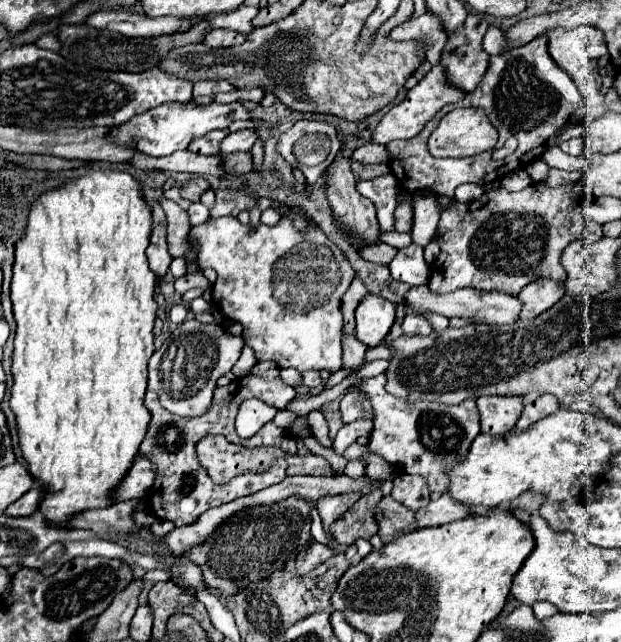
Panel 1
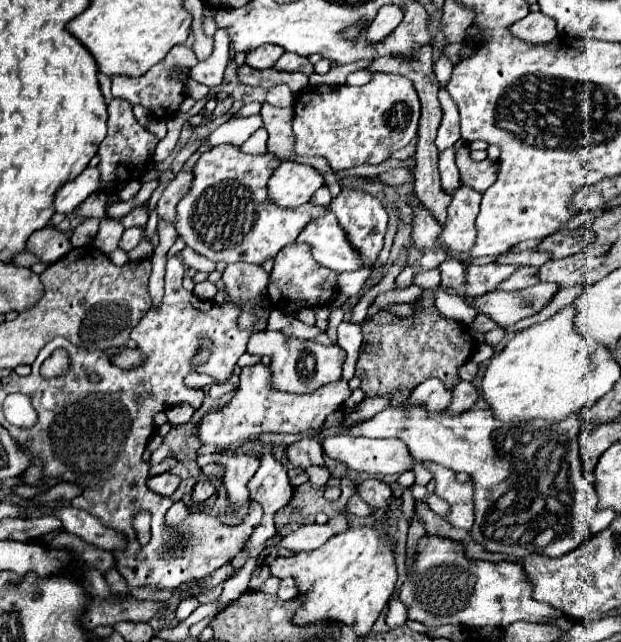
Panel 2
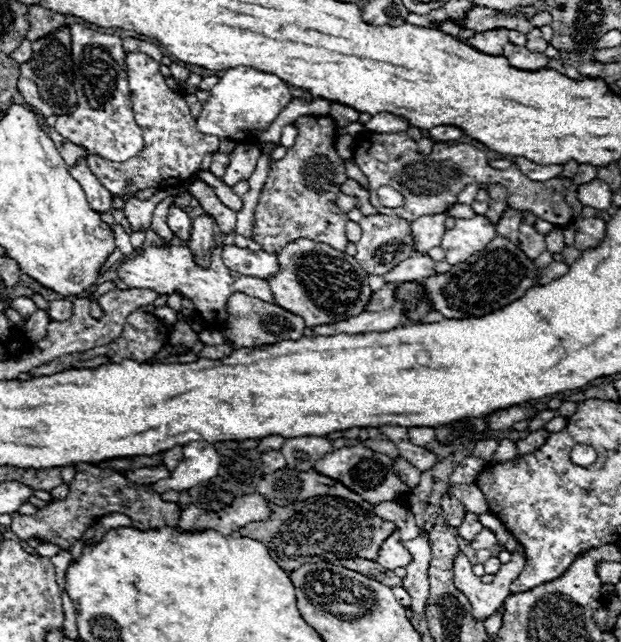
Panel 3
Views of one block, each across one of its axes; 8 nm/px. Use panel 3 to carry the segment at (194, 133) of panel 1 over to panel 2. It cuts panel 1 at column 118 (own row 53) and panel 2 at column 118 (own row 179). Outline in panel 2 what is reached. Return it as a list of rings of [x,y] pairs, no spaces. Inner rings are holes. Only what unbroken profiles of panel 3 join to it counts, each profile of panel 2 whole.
[[[112,98],[112,102],[108,104],[108,136],[102,140],[100,148],[98,148],[98,156],[100,156],[100,192],[106,194],[114,194],[120,190],[120,186],[132,182],[132,180],[142,180],[144,172],[148,170],[152,158],[154,158],[154,150],[158,144],[158,136],[154,136],[150,130],[142,128],[134,114],[132,114],[132,104],[124,98]]]

